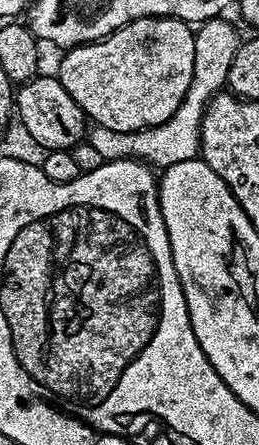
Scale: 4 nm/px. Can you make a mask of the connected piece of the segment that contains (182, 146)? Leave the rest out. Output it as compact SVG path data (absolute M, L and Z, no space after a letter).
M222 16L211 17L202 22L194 30L193 39L193 79L189 79L189 91L185 91L185 99L165 123L157 127L149 127L141 131L113 131L109 127L92 124L86 134L85 141L92 145L94 150L105 161L116 161L122 157L133 157L146 161L152 167L165 170L173 163L185 163L185 159L200 156L199 144L201 143L201 123L209 102L218 93L224 92L227 85L229 69L233 64L233 57L241 44L241 36L230 25L223 21Z

